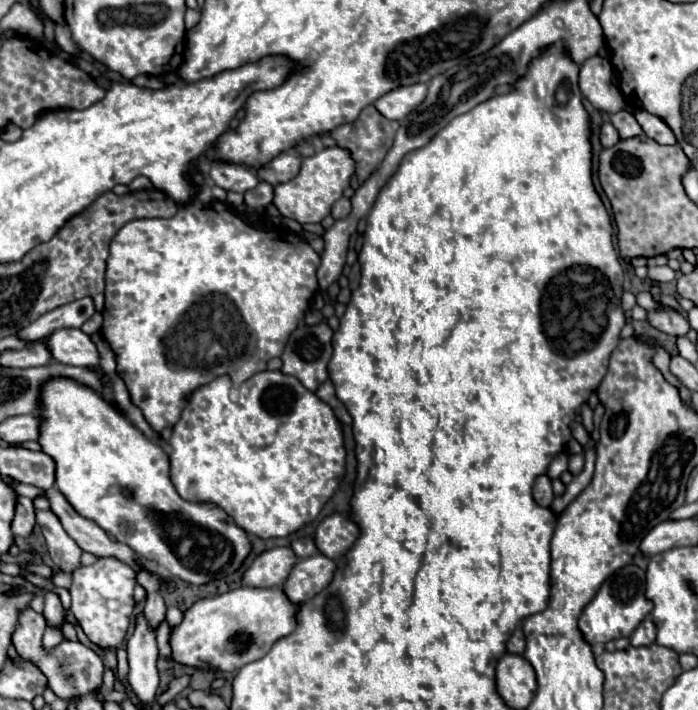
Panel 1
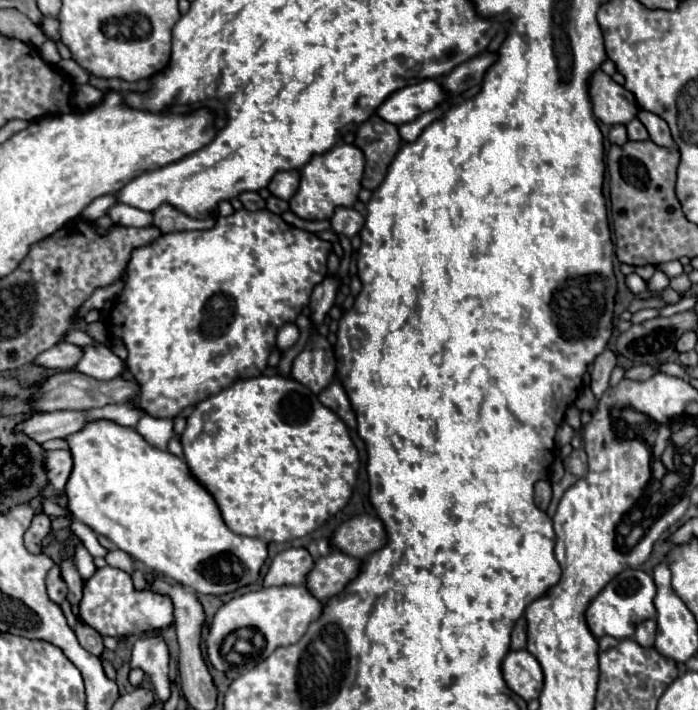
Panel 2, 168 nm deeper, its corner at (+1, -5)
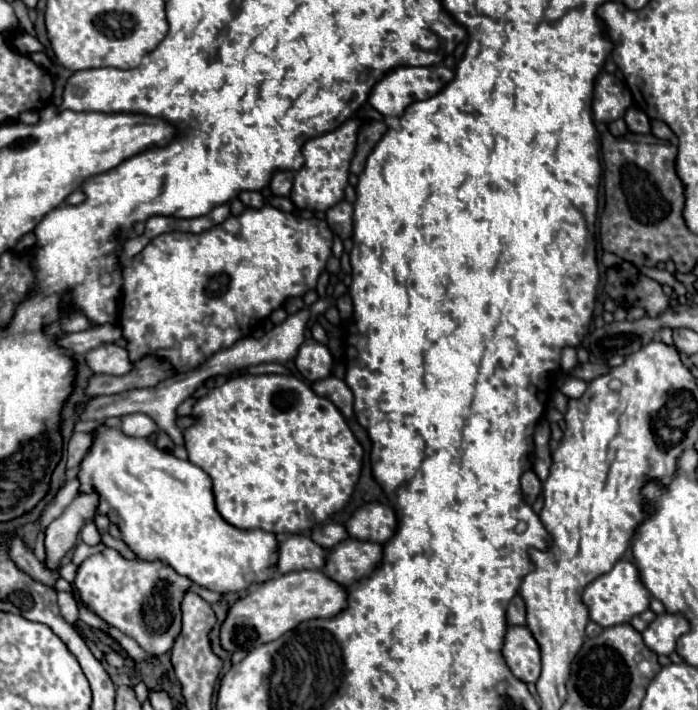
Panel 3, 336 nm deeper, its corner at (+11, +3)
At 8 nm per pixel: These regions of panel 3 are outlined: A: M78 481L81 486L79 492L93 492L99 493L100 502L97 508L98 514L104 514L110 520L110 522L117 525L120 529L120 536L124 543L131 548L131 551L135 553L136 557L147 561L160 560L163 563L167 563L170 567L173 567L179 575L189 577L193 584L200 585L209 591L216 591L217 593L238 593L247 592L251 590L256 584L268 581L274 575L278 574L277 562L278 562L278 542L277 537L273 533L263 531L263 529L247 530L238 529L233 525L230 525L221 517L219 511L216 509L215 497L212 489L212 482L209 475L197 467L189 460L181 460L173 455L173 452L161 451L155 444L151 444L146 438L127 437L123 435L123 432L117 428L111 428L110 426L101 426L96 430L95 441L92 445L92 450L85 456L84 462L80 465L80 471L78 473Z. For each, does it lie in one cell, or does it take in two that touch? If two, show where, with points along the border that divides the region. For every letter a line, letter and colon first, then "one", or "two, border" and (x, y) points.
A: one

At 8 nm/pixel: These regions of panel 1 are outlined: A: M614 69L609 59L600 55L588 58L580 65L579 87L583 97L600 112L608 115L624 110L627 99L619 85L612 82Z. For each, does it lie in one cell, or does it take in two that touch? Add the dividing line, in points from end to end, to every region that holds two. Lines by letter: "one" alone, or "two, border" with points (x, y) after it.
A: one

